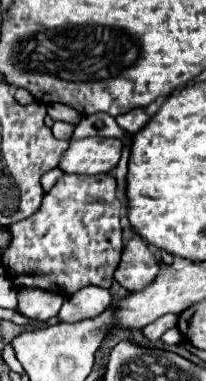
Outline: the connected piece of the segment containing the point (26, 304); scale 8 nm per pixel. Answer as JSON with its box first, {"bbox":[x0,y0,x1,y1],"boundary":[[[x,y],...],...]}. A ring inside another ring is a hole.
{"bbox":[19,288,63,320],"boundary":[[[35,288],[19,292],[19,312],[27,318],[49,320],[59,314],[61,304],[63,296],[57,296],[57,292],[37,292]]]}

